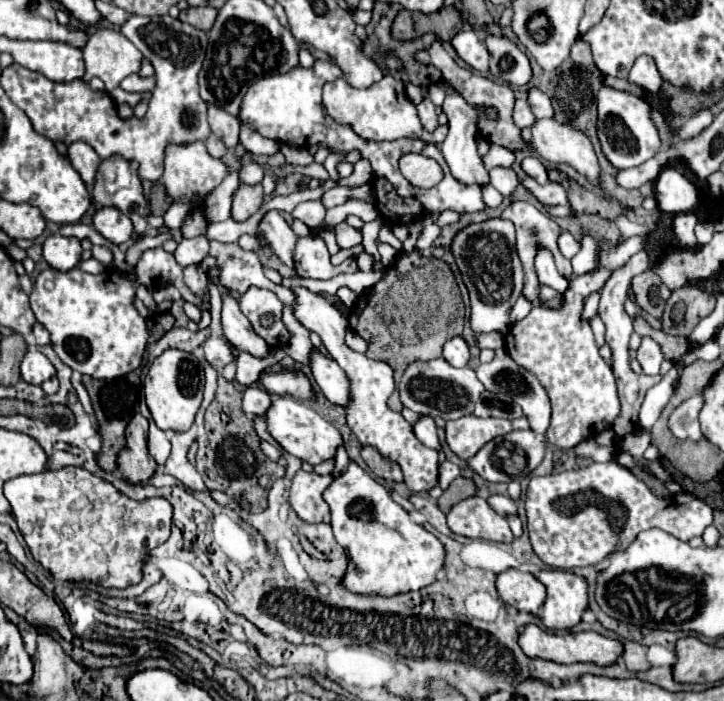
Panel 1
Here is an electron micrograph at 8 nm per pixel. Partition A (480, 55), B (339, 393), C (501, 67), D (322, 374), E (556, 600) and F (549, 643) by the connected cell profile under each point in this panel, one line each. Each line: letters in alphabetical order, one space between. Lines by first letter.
A
B D
C
E
F

